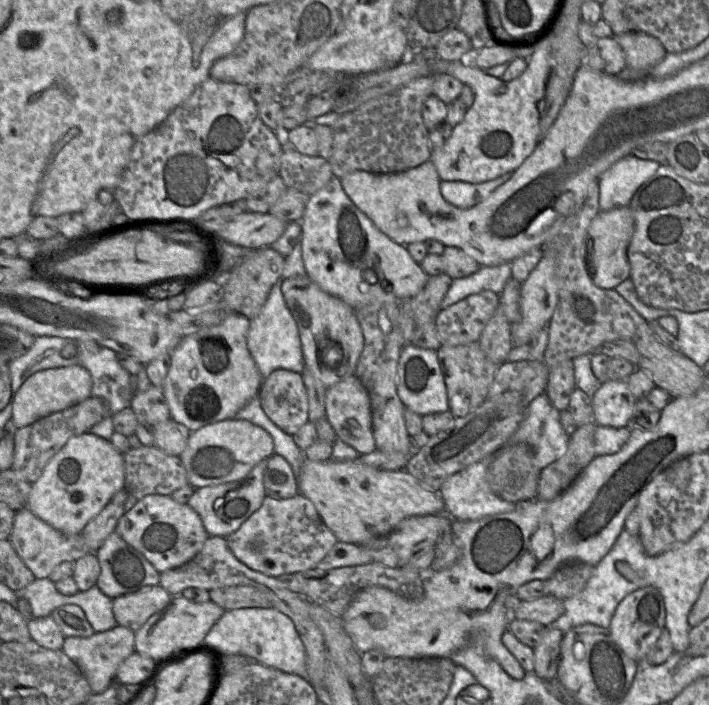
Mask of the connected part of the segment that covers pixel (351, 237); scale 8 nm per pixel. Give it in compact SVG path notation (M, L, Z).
M333 177L312 196L301 218L302 258L307 276L325 292L356 310L369 302L414 298L426 285L429 275L415 262L404 245L394 242L351 201L341 180Z

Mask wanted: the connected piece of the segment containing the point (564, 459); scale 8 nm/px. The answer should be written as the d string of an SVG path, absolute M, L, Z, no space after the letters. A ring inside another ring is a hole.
M594 421L577 427L569 436L567 450L562 457L540 471L536 499L551 501L564 492L578 477L581 471L595 458L594 433L597 428Z

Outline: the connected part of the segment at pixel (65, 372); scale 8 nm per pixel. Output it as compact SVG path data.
M72 365L38 371L19 388L13 400L12 421L17 429L40 418L79 404L91 396L92 377L82 365Z

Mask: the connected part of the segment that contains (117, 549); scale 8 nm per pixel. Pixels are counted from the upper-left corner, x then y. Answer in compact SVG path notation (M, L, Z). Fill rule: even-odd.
M113 531L104 540L95 555L100 565L100 575L96 585L105 595L112 599L133 593L147 586L159 584L160 572L141 552L129 545L116 531Z

